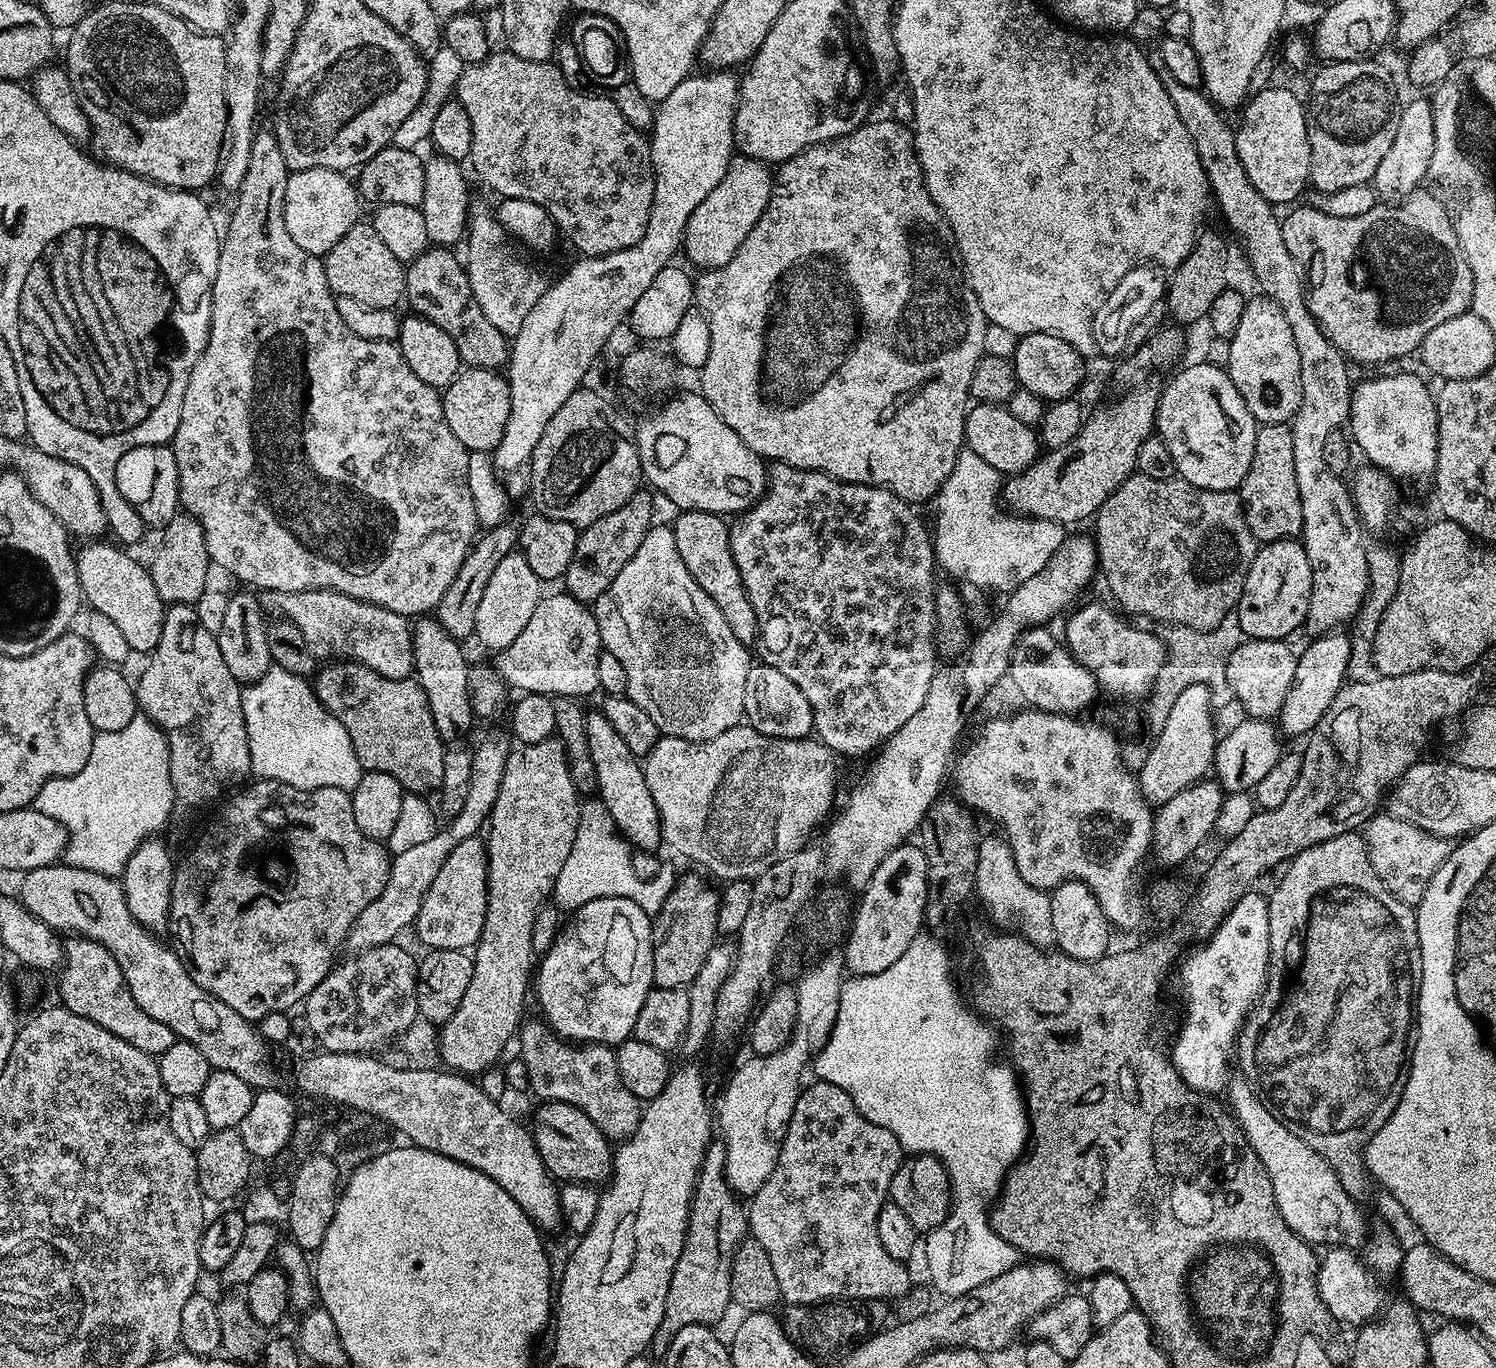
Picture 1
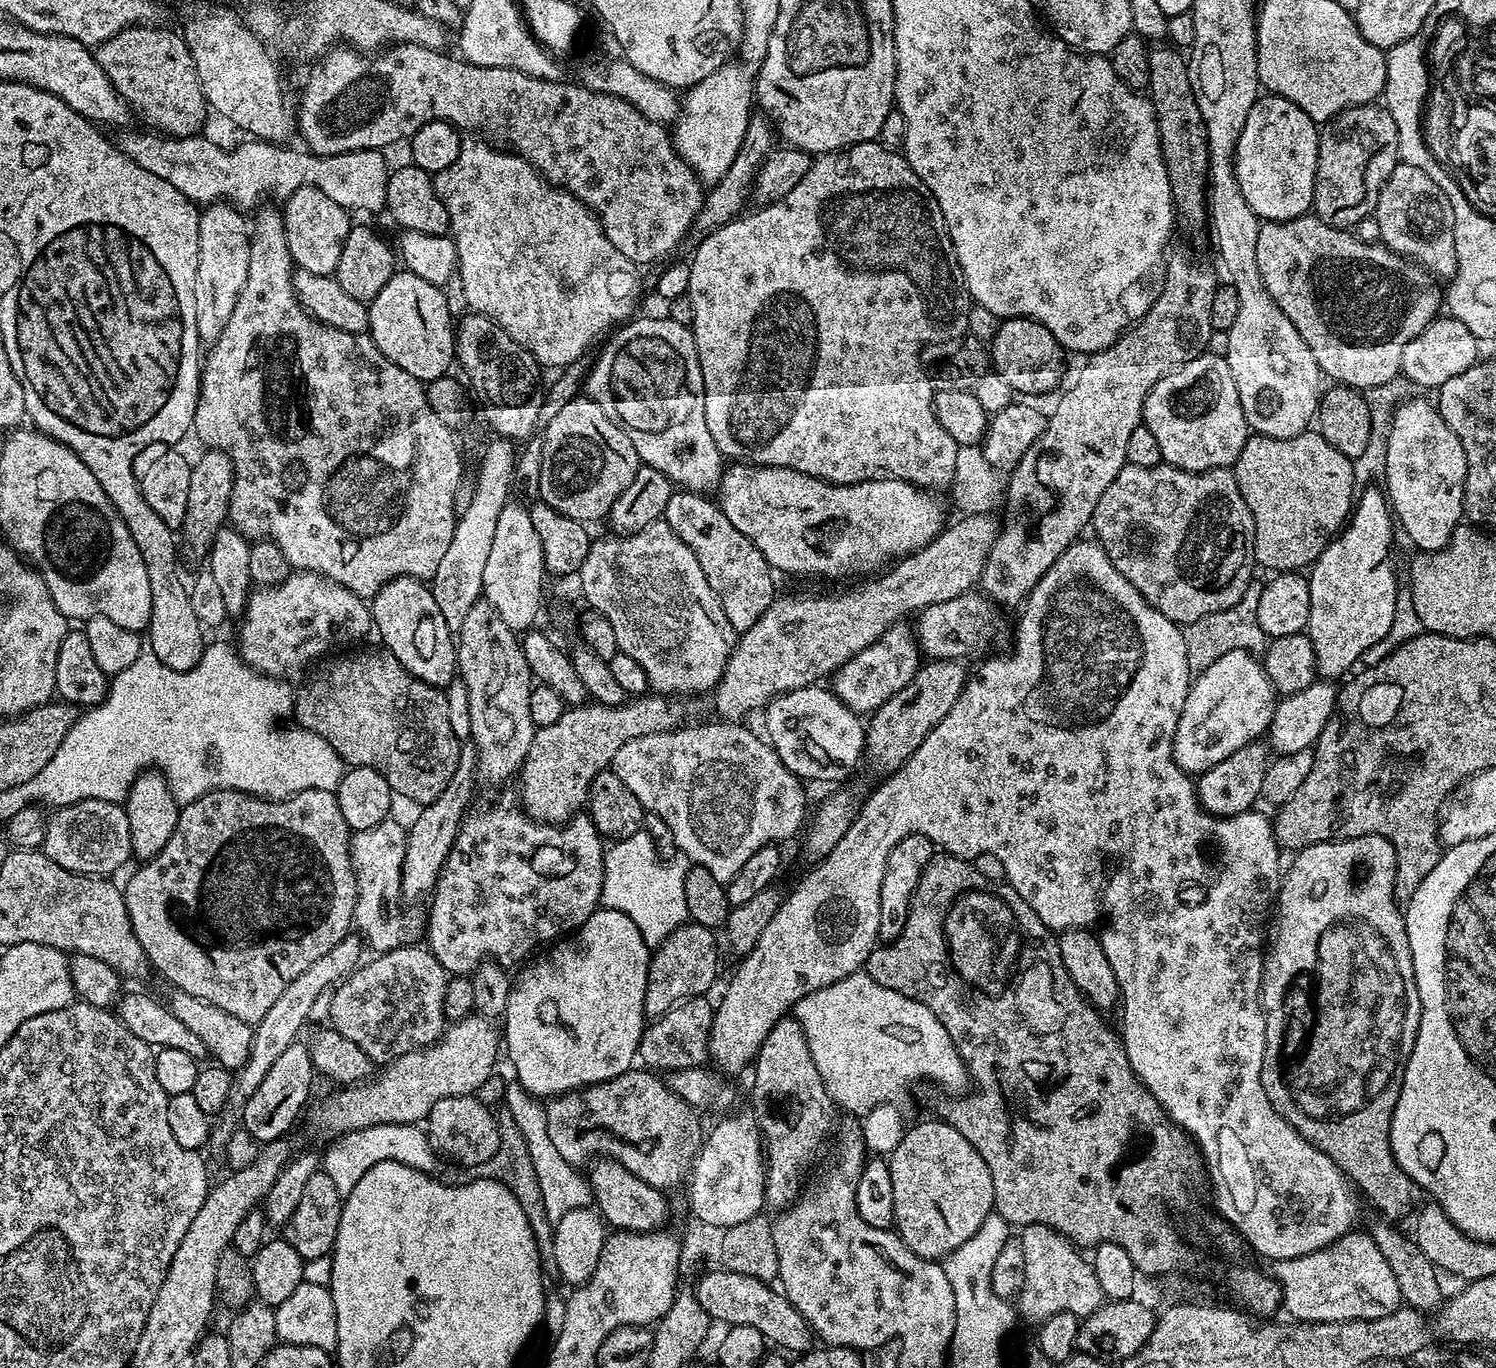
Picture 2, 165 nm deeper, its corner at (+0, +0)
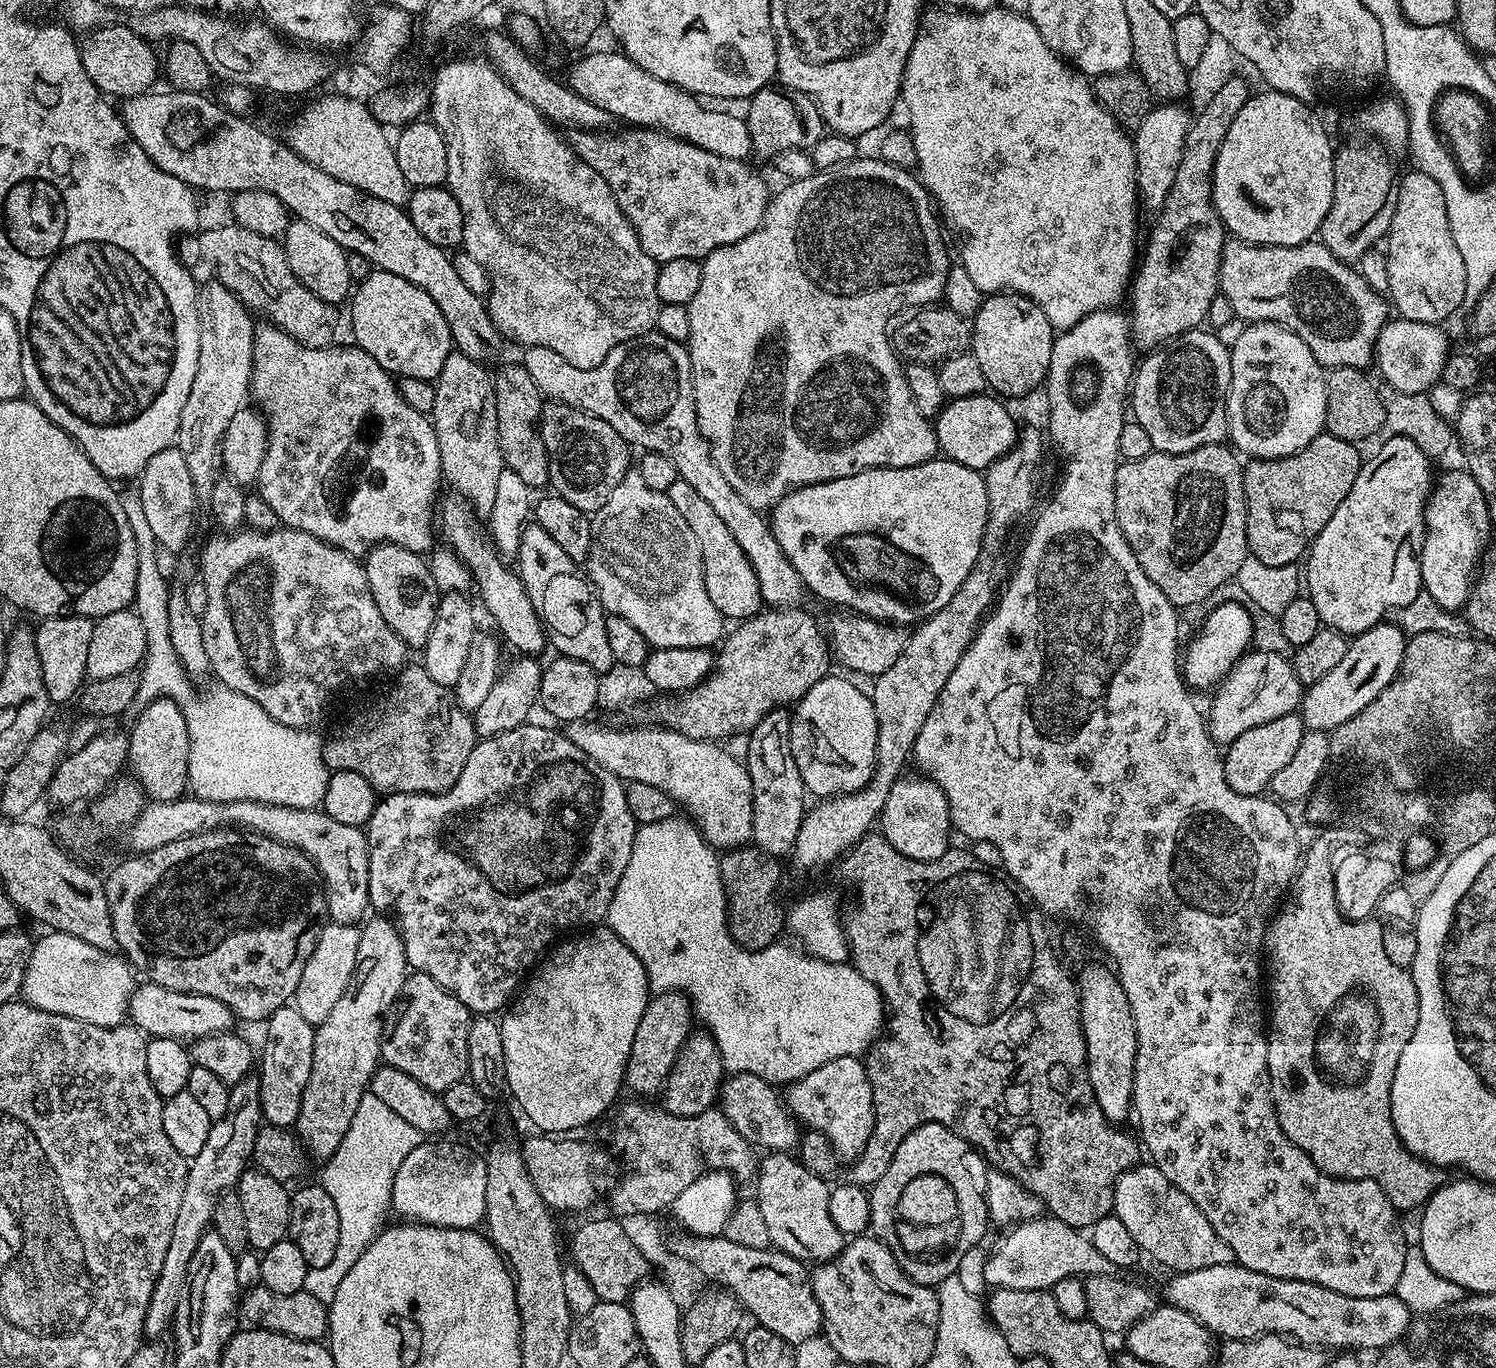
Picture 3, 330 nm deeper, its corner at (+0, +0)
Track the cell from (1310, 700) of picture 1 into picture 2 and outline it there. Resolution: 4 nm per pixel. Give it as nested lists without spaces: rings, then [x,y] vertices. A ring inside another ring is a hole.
[[[1368,486],[1359,493],[1350,519],[1339,535],[1324,547],[1322,554],[1310,568],[1310,618],[1306,634],[1314,646],[1316,671],[1324,678],[1336,678],[1332,676],[1342,675],[1347,668],[1355,669],[1363,652],[1385,637],[1394,617],[1398,583],[1396,584],[1396,568],[1392,565],[1391,554],[1388,553],[1388,547],[1392,544],[1394,516],[1390,511],[1387,495],[1377,488]]]

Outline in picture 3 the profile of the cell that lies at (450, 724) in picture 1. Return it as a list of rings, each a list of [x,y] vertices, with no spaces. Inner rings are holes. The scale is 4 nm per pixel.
[[[378,544],[363,557],[362,563],[378,614],[386,618],[390,630],[394,630],[409,649],[423,649],[430,638],[442,595],[431,577],[429,561],[421,553],[411,552],[397,544]]]

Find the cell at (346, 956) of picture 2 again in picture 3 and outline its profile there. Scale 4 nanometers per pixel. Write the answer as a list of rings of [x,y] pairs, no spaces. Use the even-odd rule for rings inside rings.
[[[249,1074],[240,1080],[239,1083],[231,1085],[228,1093],[230,1094],[230,1103],[226,1106],[226,1114],[222,1114],[220,1120],[213,1123],[210,1130],[210,1138],[206,1138],[206,1142],[202,1146],[202,1150],[197,1156],[191,1157],[188,1165],[188,1177],[186,1178],[186,1190],[182,1190],[182,1206],[178,1210],[178,1219],[174,1221],[174,1234],[170,1234],[170,1246],[166,1249],[166,1258],[162,1261],[162,1270],[158,1274],[158,1282],[154,1282],[154,1294],[150,1294],[150,1306],[146,1310],[146,1322],[144,1323],[144,1334],[149,1341],[156,1342],[161,1339],[160,1335],[167,1333],[172,1324],[172,1319],[176,1317],[176,1311],[178,1310],[178,1302],[180,1301],[180,1295],[184,1292],[184,1287],[188,1281],[188,1267],[190,1266],[190,1258],[194,1258],[194,1250],[198,1248],[198,1242],[204,1237],[204,1233],[212,1228],[212,1215],[214,1214],[214,1206],[218,1206],[218,1198],[224,1192],[231,1192],[235,1189],[236,1185],[240,1183],[240,1175],[249,1171],[250,1161],[252,1158],[252,1151],[254,1150],[254,1138],[259,1134],[262,1127],[262,1117],[260,1114],[260,1078],[259,1075]]]

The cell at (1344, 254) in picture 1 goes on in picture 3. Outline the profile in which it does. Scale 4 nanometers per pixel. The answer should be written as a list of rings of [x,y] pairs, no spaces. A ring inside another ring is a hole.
[[[1225,239],[1220,263],[1219,295],[1230,298],[1236,316],[1253,324],[1281,324],[1290,329],[1314,354],[1321,368],[1363,368],[1373,363],[1376,339],[1390,319],[1390,304],[1375,292],[1351,263],[1339,260],[1325,244],[1309,242],[1298,246],[1248,244],[1245,240]]]

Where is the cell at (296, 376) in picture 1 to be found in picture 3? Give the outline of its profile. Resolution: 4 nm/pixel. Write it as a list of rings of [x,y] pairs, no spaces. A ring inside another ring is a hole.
[[[264,322],[256,328],[256,337],[252,343],[252,382],[250,396],[255,407],[268,425],[268,453],[262,460],[262,470],[255,480],[258,495],[270,502],[274,514],[278,514],[281,525],[285,528],[302,530],[306,534],[314,534],[322,542],[330,546],[340,548],[353,558],[363,558],[368,555],[370,549],[378,544],[397,544],[411,552],[428,554],[433,551],[432,539],[438,536],[438,532],[432,529],[432,520],[437,519],[436,495],[442,487],[442,458],[439,457],[438,438],[431,419],[425,413],[414,410],[414,406],[408,405],[402,398],[399,383],[391,372],[387,372],[366,350],[355,346],[349,348],[311,348],[302,342],[298,342],[290,334],[283,332],[271,322]]]

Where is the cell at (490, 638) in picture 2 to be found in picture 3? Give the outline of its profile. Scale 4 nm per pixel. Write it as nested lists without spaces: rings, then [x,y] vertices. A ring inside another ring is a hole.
[[[453,350],[453,352],[447,356],[446,363],[444,366],[442,366],[442,370],[440,371],[435,381],[435,404],[434,410],[430,413],[430,419],[433,423],[435,436],[438,438],[439,457],[442,458],[443,481],[447,485],[449,483],[453,487],[452,490],[458,496],[460,496],[461,499],[467,501],[467,503],[471,505],[473,512],[477,516],[477,519],[480,520],[487,520],[487,518],[490,516],[490,511],[494,510],[495,492],[498,490],[499,475],[502,474],[502,470],[504,469],[504,455],[501,452],[501,442],[498,438],[498,418],[495,383],[493,377],[491,376],[491,373],[489,372],[488,374],[485,368],[487,367],[481,361],[472,360],[470,358],[467,358],[466,355],[462,352]]]

